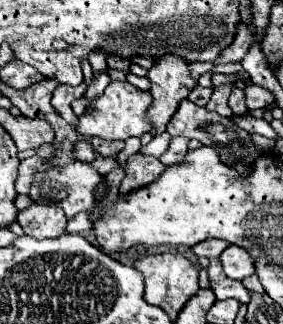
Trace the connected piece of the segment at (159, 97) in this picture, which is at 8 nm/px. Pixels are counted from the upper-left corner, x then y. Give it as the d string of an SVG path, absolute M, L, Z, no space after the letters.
M163 54L163 58L157 58L147 78L151 80L153 96L153 108L147 114L155 124L153 134L161 134L175 114L175 108L179 108L197 82L191 78L189 64L175 58L175 54Z

